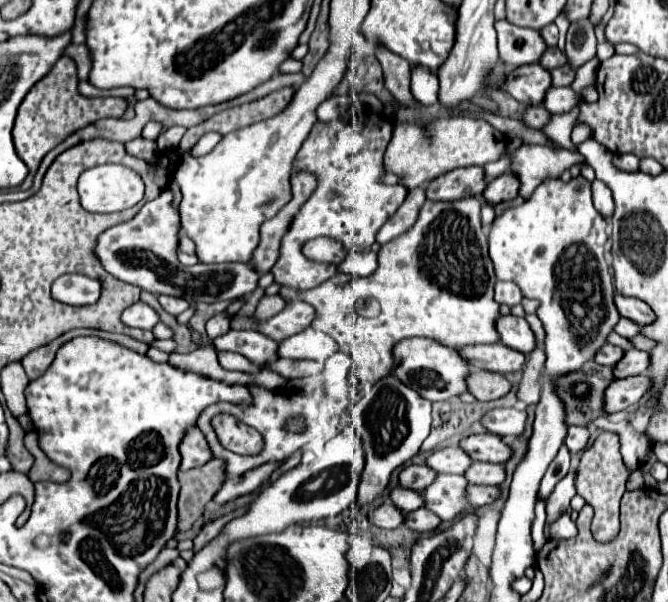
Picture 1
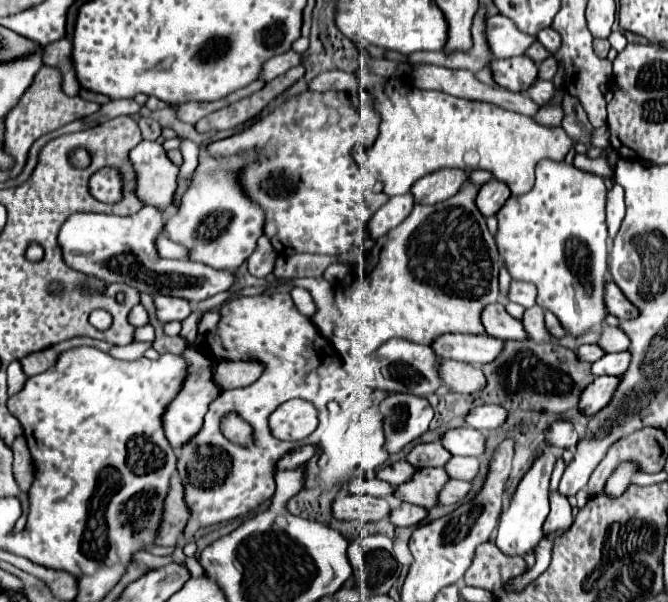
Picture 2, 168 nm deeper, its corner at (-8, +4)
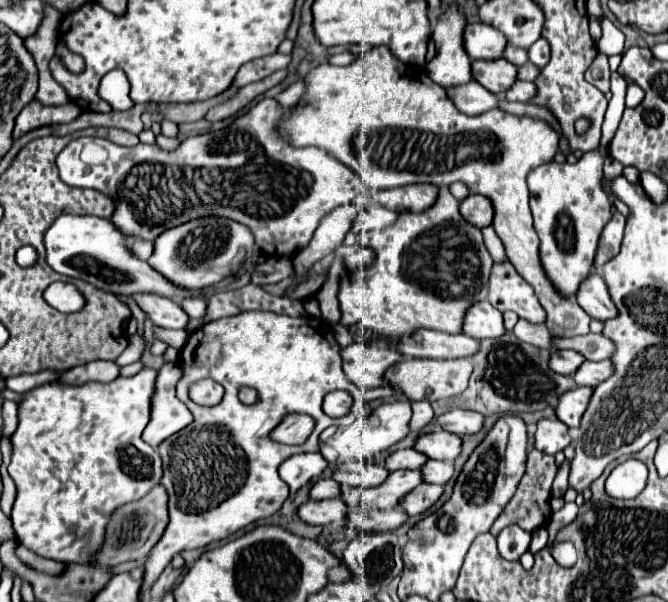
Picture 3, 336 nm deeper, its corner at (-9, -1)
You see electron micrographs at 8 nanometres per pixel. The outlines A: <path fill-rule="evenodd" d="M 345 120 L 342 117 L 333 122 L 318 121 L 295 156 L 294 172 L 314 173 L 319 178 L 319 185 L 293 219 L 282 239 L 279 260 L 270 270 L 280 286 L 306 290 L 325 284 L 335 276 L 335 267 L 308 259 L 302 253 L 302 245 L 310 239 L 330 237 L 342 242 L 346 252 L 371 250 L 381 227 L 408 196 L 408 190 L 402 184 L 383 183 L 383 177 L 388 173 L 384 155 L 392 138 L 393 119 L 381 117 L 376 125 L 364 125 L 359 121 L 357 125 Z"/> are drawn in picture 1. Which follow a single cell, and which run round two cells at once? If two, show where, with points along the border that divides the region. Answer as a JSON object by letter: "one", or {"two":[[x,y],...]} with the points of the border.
{"A":"one"}

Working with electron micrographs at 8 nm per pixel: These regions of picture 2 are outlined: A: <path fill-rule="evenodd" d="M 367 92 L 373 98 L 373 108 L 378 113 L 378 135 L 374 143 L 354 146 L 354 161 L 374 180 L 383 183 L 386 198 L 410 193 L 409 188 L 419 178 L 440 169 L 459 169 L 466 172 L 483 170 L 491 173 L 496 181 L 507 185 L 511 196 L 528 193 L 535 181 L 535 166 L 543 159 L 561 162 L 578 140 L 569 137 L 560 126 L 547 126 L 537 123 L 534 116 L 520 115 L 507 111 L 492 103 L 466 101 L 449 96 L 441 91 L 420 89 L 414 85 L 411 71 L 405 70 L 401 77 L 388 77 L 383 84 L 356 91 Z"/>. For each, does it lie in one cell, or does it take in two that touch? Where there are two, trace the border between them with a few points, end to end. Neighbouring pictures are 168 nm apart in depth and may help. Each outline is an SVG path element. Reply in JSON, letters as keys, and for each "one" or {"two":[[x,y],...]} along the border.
{"A":"one"}

